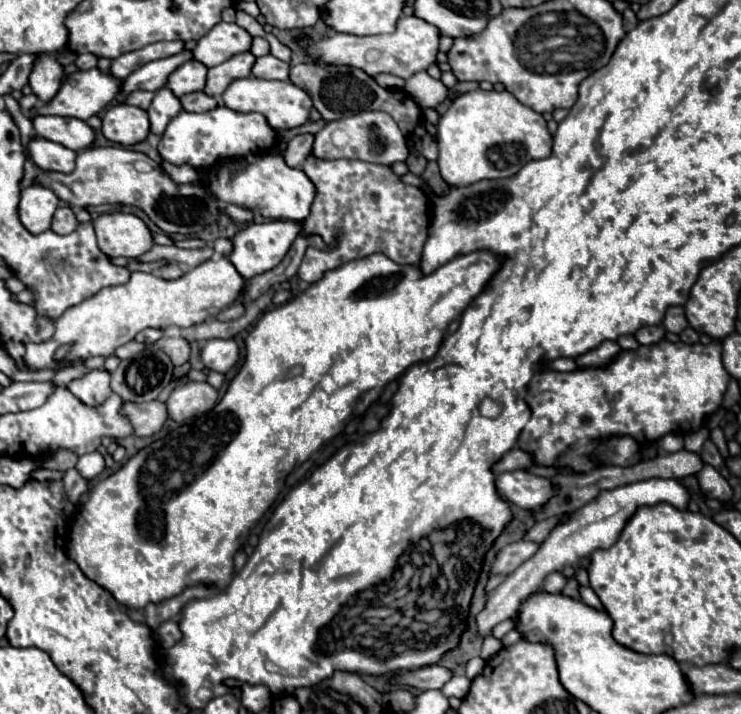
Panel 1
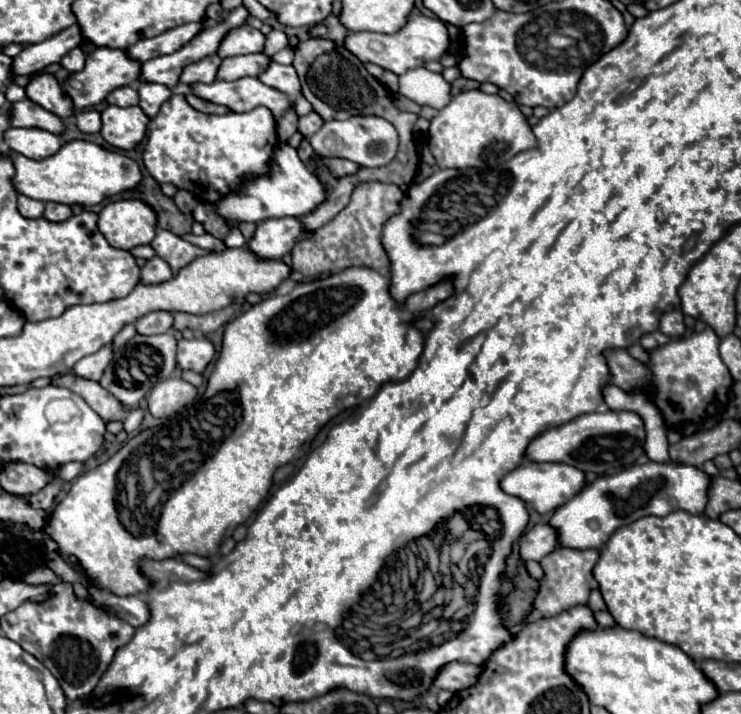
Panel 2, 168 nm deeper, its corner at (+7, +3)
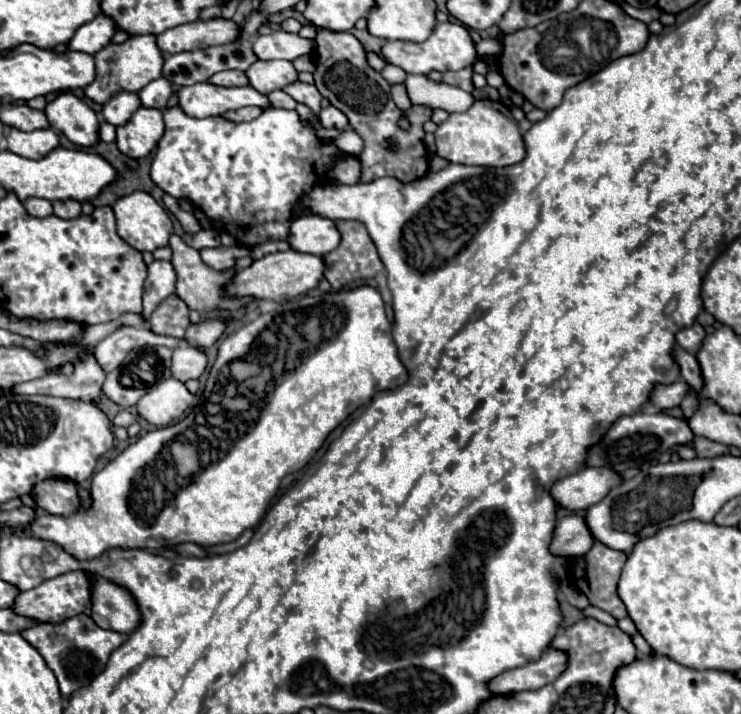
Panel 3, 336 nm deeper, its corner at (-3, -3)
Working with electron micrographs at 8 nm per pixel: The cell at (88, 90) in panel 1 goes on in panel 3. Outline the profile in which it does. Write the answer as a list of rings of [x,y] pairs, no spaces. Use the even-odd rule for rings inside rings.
[[[153,34],[143,36],[131,36],[123,44],[107,44],[103,50],[95,54],[95,66],[97,66],[97,78],[85,88],[85,96],[91,98],[97,104],[105,104],[113,94],[127,90],[127,92],[139,92],[143,86],[147,86],[151,80],[161,76],[163,68],[163,54],[155,42]]]

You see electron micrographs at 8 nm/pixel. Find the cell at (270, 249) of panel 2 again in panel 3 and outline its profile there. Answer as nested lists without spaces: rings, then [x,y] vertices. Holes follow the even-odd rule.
[[[309,214],[309,216],[299,216],[291,224],[291,234],[287,240],[291,248],[297,252],[323,256],[339,246],[341,234],[337,230],[335,220]]]

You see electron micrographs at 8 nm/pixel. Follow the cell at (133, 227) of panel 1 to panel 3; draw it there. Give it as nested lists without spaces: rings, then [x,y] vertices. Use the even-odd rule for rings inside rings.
[[[133,192],[115,202],[117,234],[139,252],[153,252],[169,244],[171,218],[147,192]]]

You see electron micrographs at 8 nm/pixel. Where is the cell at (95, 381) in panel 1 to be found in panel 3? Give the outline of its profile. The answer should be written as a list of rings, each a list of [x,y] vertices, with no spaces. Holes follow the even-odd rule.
[[[125,326],[125,328],[119,328],[117,332],[113,332],[111,336],[107,336],[105,340],[101,340],[95,346],[95,358],[99,360],[99,364],[105,372],[111,372],[111,370],[121,366],[121,362],[129,354],[129,350],[143,348],[143,346],[157,346],[157,344],[163,344],[163,346],[169,346],[169,348],[177,346],[175,338],[159,336],[159,334],[155,334],[151,330],[145,330],[145,328]]]

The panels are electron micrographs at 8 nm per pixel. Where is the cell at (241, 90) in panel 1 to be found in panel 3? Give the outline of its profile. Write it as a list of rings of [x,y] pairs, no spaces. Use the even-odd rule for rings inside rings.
[[[199,82],[193,86],[181,86],[177,90],[177,96],[183,112],[193,118],[221,116],[227,110],[237,110],[243,106],[269,106],[267,98],[251,86],[223,88],[211,82]]]

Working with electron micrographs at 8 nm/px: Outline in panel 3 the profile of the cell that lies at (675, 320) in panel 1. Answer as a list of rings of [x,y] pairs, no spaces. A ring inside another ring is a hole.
[[[695,322],[693,326],[679,330],[675,338],[677,338],[677,344],[679,344],[683,350],[687,350],[689,354],[695,356],[695,350],[699,350],[699,342],[703,342],[703,338],[705,338],[705,330],[703,330],[701,324]]]

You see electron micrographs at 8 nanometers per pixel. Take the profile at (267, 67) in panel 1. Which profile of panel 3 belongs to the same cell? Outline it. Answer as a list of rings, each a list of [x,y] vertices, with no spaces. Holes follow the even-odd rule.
[[[295,82],[295,84],[287,86],[285,92],[287,92],[289,96],[293,96],[297,102],[305,104],[305,106],[307,106],[309,110],[313,110],[315,114],[319,114],[319,110],[321,110],[321,98],[323,98],[323,96],[319,94],[319,90],[317,90],[315,86],[305,84],[305,82]]]

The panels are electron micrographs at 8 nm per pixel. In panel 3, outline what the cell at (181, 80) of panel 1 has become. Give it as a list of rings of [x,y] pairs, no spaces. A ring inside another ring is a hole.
[[[241,70],[217,72],[209,82],[211,82],[211,84],[217,84],[217,86],[249,86],[247,74],[241,72]]]

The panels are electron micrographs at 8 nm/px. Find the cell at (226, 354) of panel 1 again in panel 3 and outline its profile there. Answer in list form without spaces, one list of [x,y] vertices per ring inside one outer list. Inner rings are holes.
[[[179,346],[173,350],[171,360],[171,376],[179,382],[187,382],[189,378],[199,378],[207,368],[205,352],[193,346]]]

